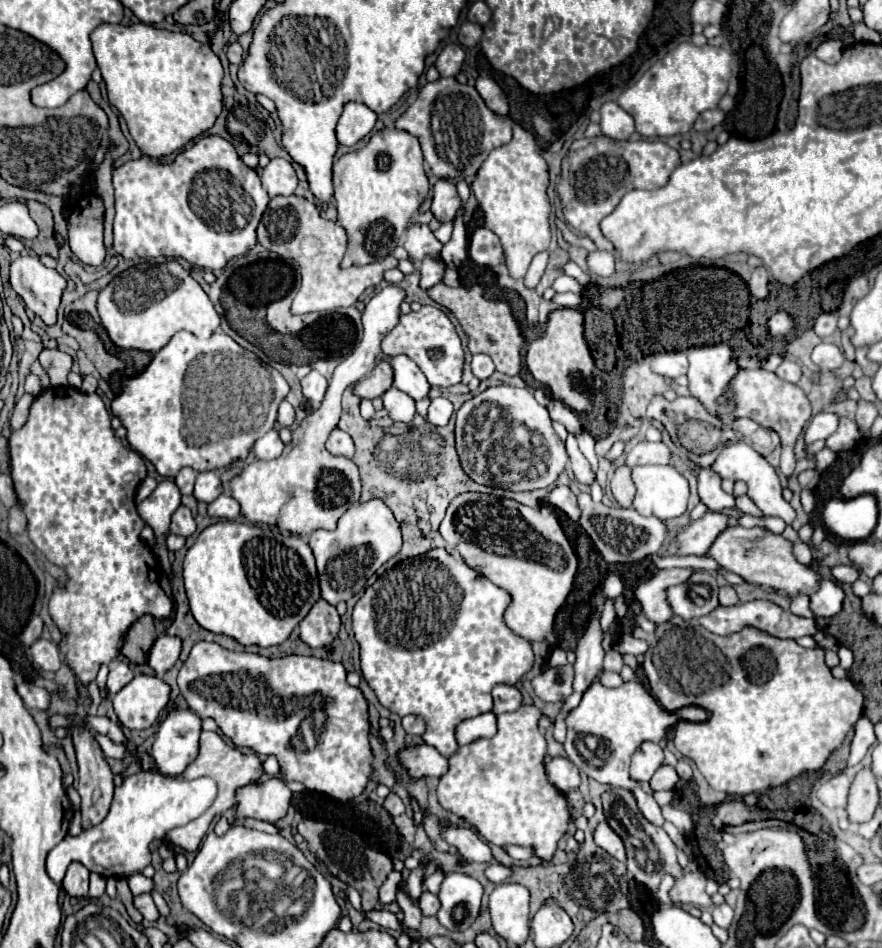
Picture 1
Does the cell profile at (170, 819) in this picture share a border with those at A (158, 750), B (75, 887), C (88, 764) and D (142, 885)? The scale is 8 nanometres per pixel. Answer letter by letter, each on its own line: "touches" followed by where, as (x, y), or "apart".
A: touches (166, 777)
B: touches (69, 864)
C: touches (107, 812)
D: touches (132, 873)

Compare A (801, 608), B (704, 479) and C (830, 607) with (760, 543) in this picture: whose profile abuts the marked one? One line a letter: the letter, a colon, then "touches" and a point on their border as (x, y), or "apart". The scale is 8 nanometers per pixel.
A: touches (799, 594)
B: apart
C: touches (816, 589)

